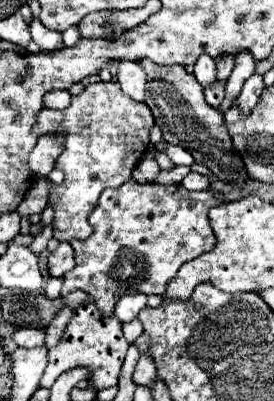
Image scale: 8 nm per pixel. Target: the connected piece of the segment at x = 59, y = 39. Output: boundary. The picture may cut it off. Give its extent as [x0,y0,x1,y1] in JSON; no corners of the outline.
[29,19,63,51]

